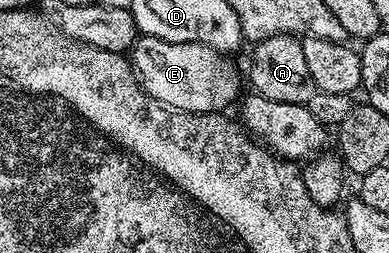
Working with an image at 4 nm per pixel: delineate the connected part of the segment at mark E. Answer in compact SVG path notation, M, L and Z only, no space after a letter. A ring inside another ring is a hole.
M148 36L138 37L131 51L131 65L141 89L154 102L171 110L182 110L184 114L225 112L233 101L233 105L238 101L243 74L229 61L218 50L198 42L164 42Z

